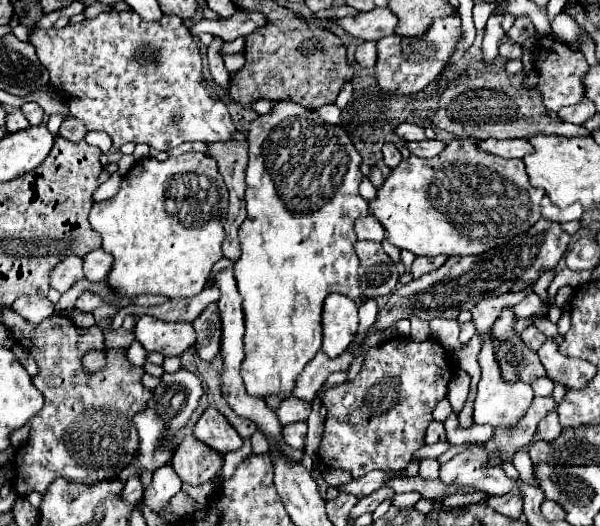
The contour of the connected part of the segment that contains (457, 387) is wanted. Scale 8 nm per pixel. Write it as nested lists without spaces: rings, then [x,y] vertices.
[[[456,368],[447,393],[453,412],[459,413],[462,410],[468,397],[470,383],[471,377],[469,374],[460,368]]]

